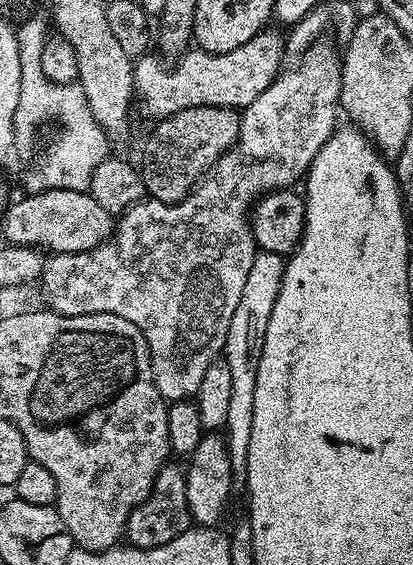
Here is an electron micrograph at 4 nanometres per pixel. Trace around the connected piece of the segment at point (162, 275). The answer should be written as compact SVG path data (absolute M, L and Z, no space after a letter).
M312 46L302 53L299 64L295 64L291 69L282 71L275 77L273 83L265 90L265 94L253 98L247 108L242 109L239 117L239 136L233 145L212 168L207 171L207 175L191 189L191 193L176 204L166 204L160 200L144 198L138 200L135 205L127 209L118 217L113 228L113 235L104 242L88 252L60 252L52 255L44 263L41 285L43 284L43 296L48 300L50 311L62 316L80 316L88 312L89 314L117 314L117 318L125 318L141 330L145 342L151 351L151 369L155 385L163 399L168 402L177 400L191 400L198 397L201 378L205 378L205 370L209 370L212 364L220 359L223 347L227 344L229 334L229 322L233 322L233 310L237 310L237 302L241 302L241 290L245 290L245 278L249 278L249 269L253 266L253 258L257 251L255 236L251 233L251 222L249 213L256 200L269 192L290 189L295 183L302 181L308 170L311 169L313 158L317 158L317 150L325 146L325 142L331 137L337 127L337 119L341 116L339 105L339 95L342 86L342 61L340 53L334 52L331 48L319 48Z

